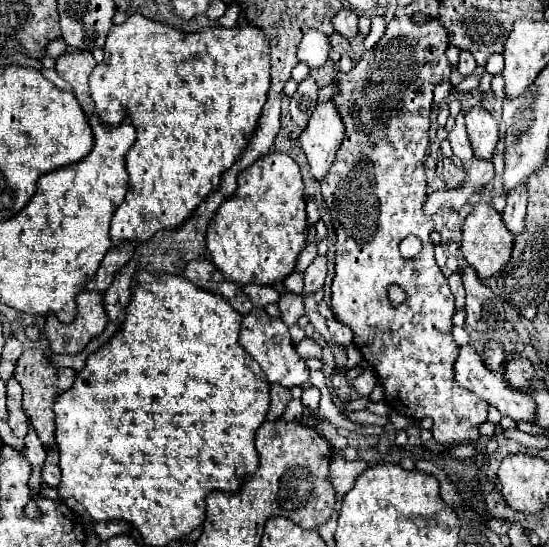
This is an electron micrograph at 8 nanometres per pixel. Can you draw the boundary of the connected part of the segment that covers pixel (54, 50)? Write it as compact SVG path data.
M56 39L56 41L52 41L52 43L48 45L46 55L48 55L48 57L52 57L52 59L58 59L58 57L60 57L60 55L64 55L66 51L68 51L66 43L64 43L62 39Z

